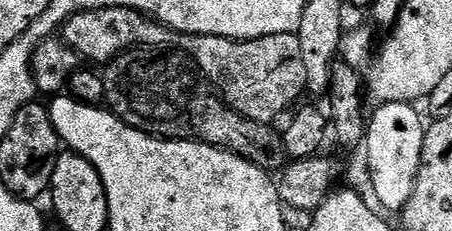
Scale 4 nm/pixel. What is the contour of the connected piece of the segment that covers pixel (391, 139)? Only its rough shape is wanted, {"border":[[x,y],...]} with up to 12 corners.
{"border":[[384,103],[366,127],[379,208],[414,192],[426,127],[418,107]]}

